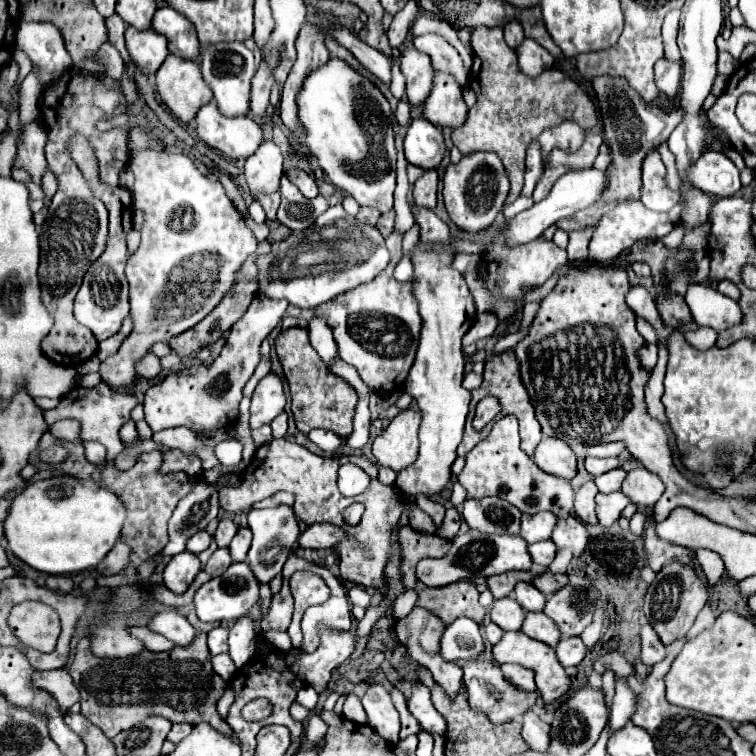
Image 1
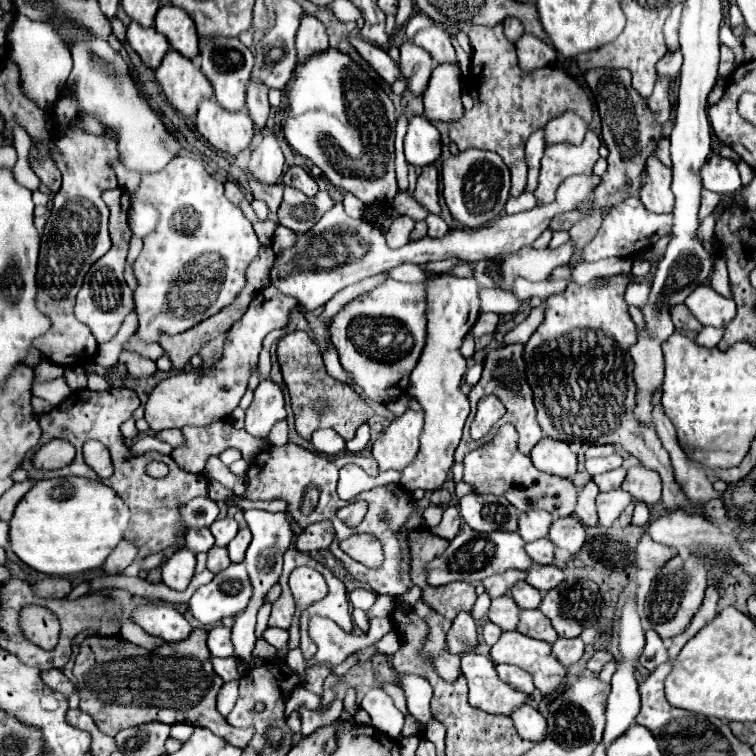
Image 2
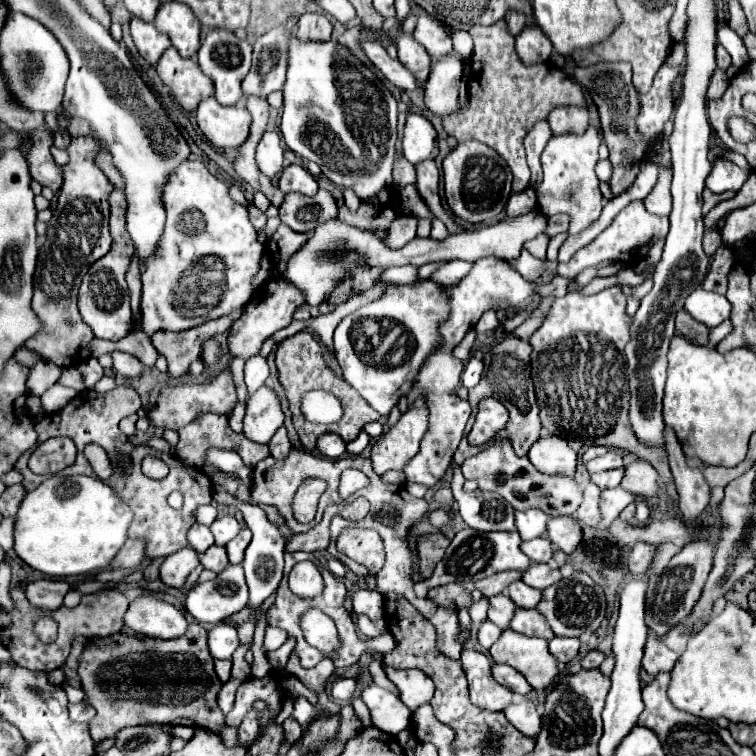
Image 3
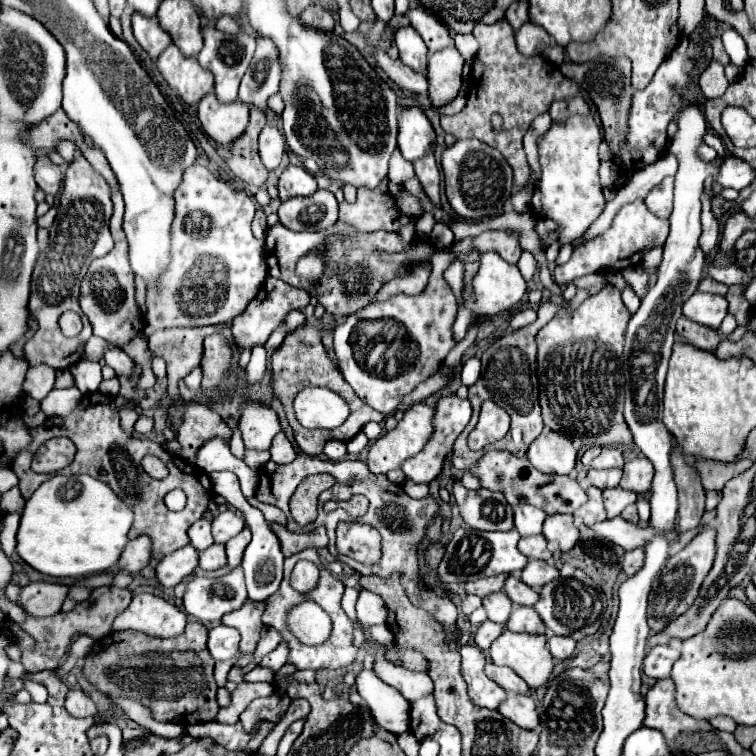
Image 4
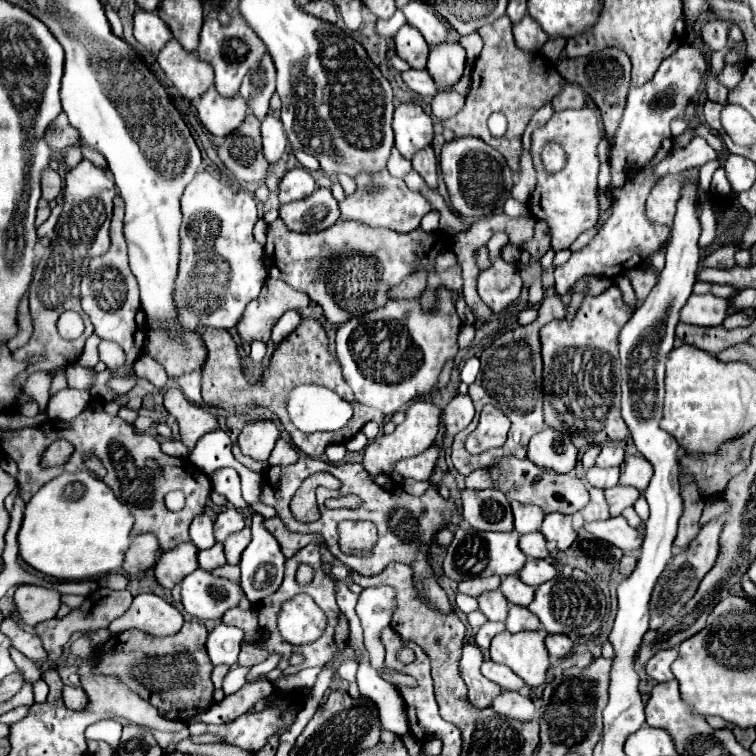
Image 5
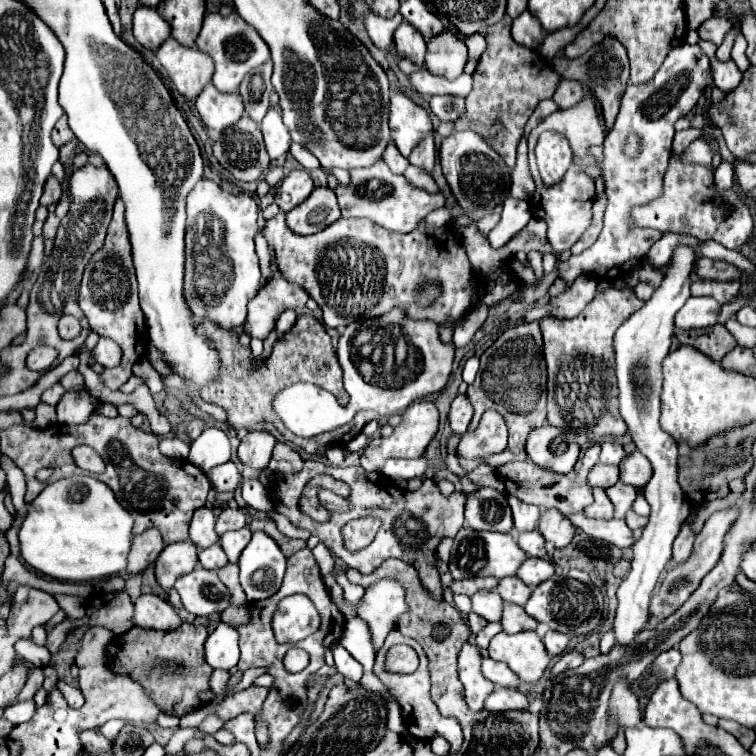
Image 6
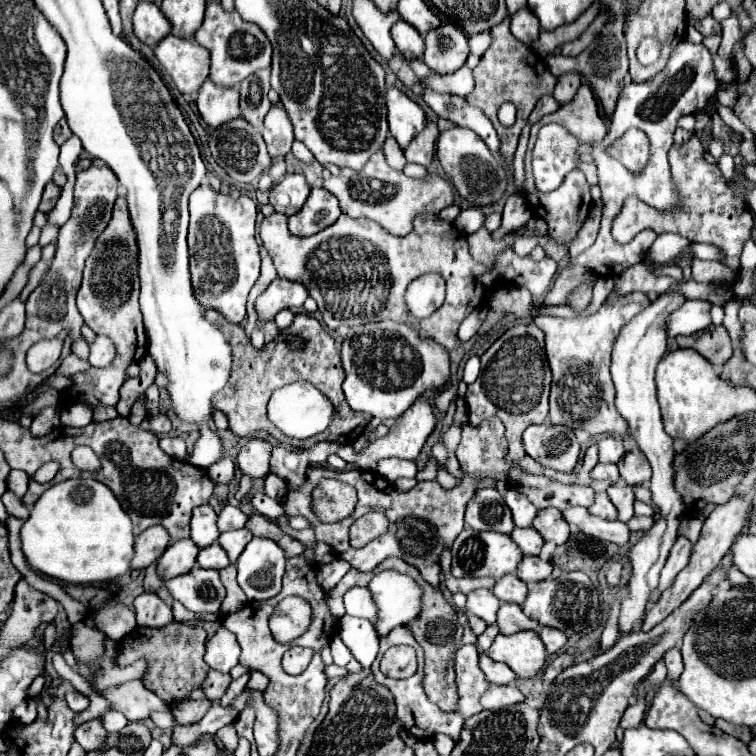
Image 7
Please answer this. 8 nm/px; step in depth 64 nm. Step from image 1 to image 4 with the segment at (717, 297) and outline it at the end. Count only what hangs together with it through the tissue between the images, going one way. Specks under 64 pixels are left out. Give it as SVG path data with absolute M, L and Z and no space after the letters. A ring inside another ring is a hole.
M696 292L684 304L684 316L708 328L718 328L726 314L728 314L728 300L716 294Z

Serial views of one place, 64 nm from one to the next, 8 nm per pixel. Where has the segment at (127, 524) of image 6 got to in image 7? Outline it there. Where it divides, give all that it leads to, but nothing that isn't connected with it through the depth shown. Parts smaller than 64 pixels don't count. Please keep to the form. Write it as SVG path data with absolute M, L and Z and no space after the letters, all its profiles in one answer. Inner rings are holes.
M76 478L48 488L22 526L22 550L28 564L66 584L104 584L130 572L134 534L116 496L94 478Z

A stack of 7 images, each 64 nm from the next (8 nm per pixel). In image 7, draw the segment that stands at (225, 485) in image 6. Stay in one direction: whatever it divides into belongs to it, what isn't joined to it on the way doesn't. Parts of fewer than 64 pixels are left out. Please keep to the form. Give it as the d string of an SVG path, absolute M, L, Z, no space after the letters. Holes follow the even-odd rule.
M228 454L222 456L222 460L218 460L216 464L212 464L212 468L208 468L208 474L212 480L216 482L222 482L222 484L228 484L234 476L234 462Z

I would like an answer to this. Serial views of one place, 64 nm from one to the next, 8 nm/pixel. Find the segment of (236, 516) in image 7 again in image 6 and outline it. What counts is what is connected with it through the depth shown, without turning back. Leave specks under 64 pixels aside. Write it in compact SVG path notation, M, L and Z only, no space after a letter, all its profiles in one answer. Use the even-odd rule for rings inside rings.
M224 508L216 520L216 532L224 534L228 530L240 530L246 526L246 514L240 508Z

